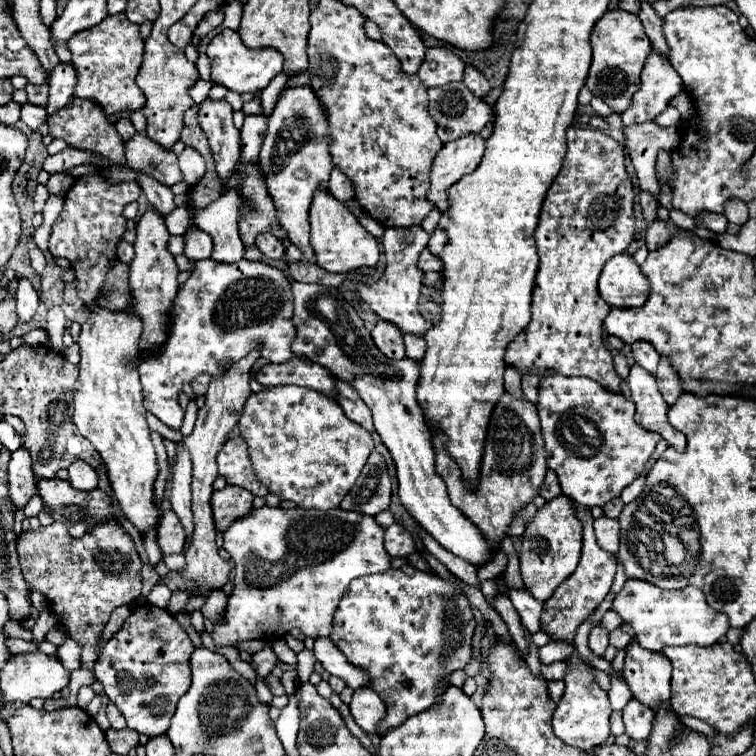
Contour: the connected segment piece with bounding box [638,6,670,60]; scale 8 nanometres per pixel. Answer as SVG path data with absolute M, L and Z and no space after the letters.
M642 6L640 8L640 14L638 14L644 30L646 30L646 36L650 38L654 50L662 56L662 58L670 58L670 48L666 44L666 38L664 38L664 32L662 32L662 22L664 18L660 18L656 14L656 10L652 6Z

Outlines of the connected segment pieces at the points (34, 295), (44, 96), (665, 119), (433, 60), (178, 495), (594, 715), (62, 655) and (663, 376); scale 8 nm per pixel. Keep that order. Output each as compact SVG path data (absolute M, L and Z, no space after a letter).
M20 278L18 284L18 292L16 292L16 302L18 302L18 322L28 322L32 320L36 308L38 308L38 292L34 290L34 286L30 284L28 278Z
M26 84L26 94L28 94L28 102L46 108L46 100L48 100L48 84L42 86L34 86L34 84Z
M668 106L658 118L656 118L656 124L662 124L662 126L672 126L680 120L680 112L674 108L674 106Z
M434 46L426 50L426 58L418 70L418 78L430 86L444 86L448 82L462 80L464 62L450 48Z
M176 448L176 464L172 466L172 510L180 518L182 528L186 530L186 546L192 540L194 520L190 510L190 480L192 480L192 462L186 448Z
M574 654L566 660L570 664L570 674L566 674L564 682L566 682L566 690L562 700L556 706L554 718L552 718L552 728L554 734L564 740L570 746L576 746L580 750L592 750L594 746L600 746L606 742L606 738L610 736L610 724L608 718L612 714L610 702L606 692L592 680L592 674L586 672L586 662L580 660L578 654Z
M70 636L58 646L58 658L64 664L64 668L68 668L68 670L80 668L80 652L82 652L82 648Z
M660 358L658 370L656 370L656 380L658 380L658 388L664 396L664 400L668 402L668 406L672 406L678 396L682 394L682 378L678 376L678 372L674 370L670 358Z

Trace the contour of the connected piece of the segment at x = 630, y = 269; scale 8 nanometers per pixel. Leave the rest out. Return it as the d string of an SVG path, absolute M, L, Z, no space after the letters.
M624 252L606 262L600 274L598 290L610 306L642 306L650 294L650 280L642 274L634 256Z

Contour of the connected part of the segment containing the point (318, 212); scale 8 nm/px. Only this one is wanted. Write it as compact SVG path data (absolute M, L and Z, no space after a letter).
M318 188L314 192L310 212L310 244L316 252L316 264L328 272L348 272L354 268L362 266L376 266L380 252L378 252L378 242L370 232L358 222L358 218L350 212L350 208L338 200L330 190Z

